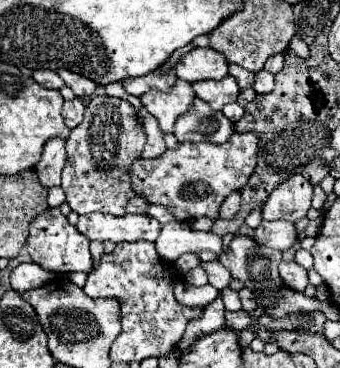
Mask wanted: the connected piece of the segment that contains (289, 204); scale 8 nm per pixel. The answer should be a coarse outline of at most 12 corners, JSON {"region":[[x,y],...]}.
{"region":[[294,175],[270,193],[262,219],[296,223],[312,203],[312,185]]}

